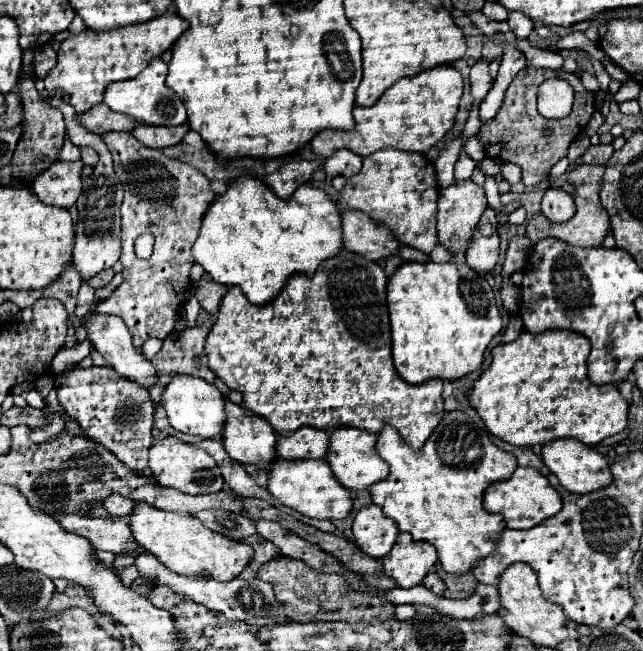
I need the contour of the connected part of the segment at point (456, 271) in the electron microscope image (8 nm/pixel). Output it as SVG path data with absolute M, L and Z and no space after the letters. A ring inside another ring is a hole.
M449 261L449 263L403 263L391 275L387 283L387 309L391 321L391 339L393 339L393 361L397 373L413 385L419 385L427 379L459 379L483 363L483 353L489 341L501 331L501 315L495 305L495 295L483 275L475 273L475 279L469 279L469 269Z

